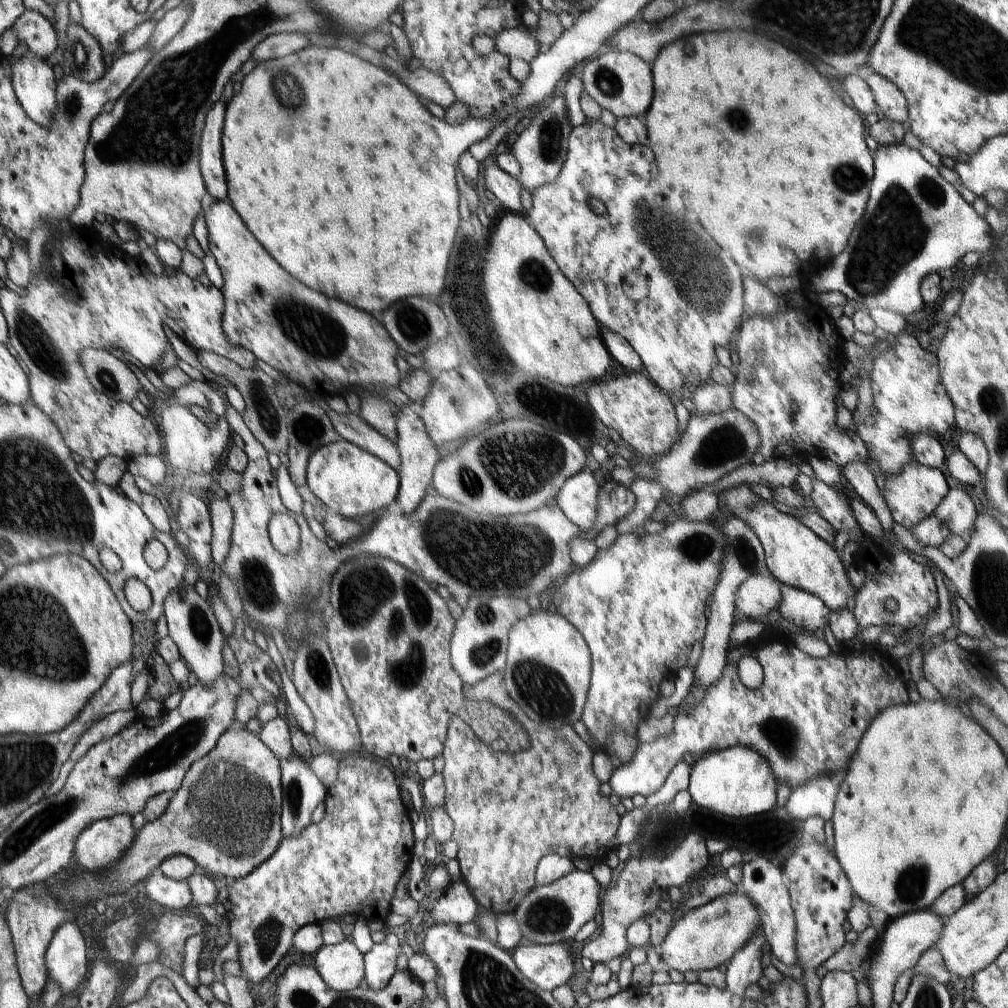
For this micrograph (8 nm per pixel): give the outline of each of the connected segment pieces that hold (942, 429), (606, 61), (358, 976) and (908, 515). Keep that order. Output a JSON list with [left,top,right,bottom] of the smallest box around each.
[[870,332,955,435],[582,50,653,122],[315,941,365,991],[883,460,949,532]]

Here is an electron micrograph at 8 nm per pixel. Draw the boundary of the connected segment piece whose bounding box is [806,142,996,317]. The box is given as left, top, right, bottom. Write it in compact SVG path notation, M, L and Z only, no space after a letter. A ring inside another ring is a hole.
M906 143L880 145L873 152L873 159L875 173L864 216L852 230L847 247L828 266L807 276L806 289L814 296L838 291L858 307L866 310L886 309L904 317L912 312L926 310L920 292L925 276L941 270L948 273L967 252L986 253L996 236L983 217L976 214L972 205L964 200L958 189L948 183L920 152Z

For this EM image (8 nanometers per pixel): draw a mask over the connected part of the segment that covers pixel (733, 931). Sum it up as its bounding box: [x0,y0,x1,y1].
[659,890,760,971]

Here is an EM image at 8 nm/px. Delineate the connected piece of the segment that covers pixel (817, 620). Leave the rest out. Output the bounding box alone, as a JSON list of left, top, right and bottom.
[768,574,831,634]

